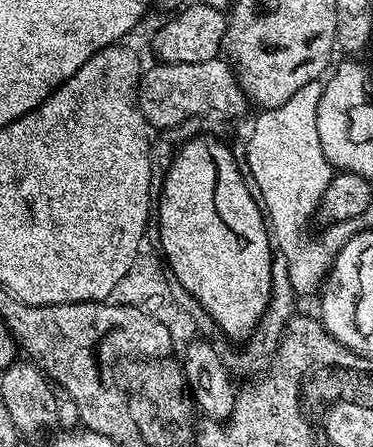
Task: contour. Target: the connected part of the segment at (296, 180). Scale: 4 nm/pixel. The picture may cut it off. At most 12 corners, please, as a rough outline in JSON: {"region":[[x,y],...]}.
{"region":[[312,80],[260,111],[246,171],[301,296],[322,287],[351,235],[338,220],[299,241],[335,174]]}

